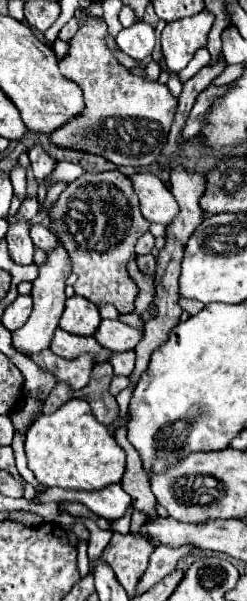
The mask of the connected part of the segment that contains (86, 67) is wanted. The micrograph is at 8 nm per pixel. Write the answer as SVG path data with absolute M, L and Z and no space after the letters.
M87 20L71 40L69 54L59 62L61 74L83 90L85 110L53 130L49 140L57 148L91 152L117 166L149 166L167 142L177 100L165 84L139 78L121 66L107 48L105 36L105 20Z

